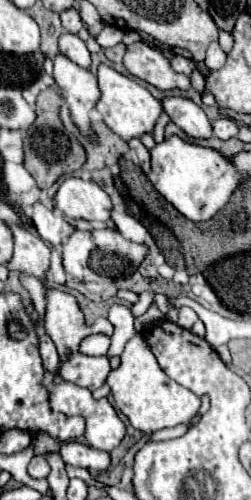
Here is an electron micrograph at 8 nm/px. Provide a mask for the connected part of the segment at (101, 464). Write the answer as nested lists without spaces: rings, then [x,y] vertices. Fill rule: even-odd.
[[[68,441],[60,447],[60,455],[66,465],[72,467],[84,467],[84,469],[94,469],[102,471],[110,465],[110,455],[106,451],[92,449],[88,445],[82,445],[78,441]]]

